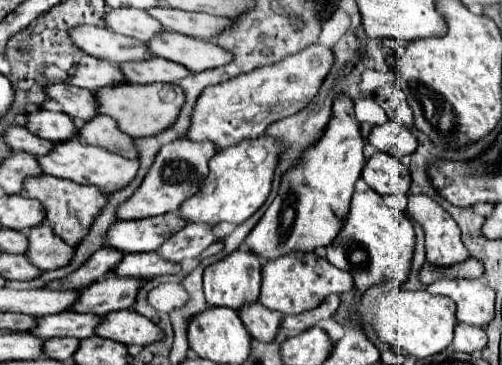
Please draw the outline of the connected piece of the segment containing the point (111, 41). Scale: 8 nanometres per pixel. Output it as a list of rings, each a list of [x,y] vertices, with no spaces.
[[[94,25],[72,27],[70,39],[84,53],[94,55],[96,59],[110,61],[114,65],[150,57],[150,51],[146,51],[146,45],[142,41],[114,33],[106,27],[94,27]]]

